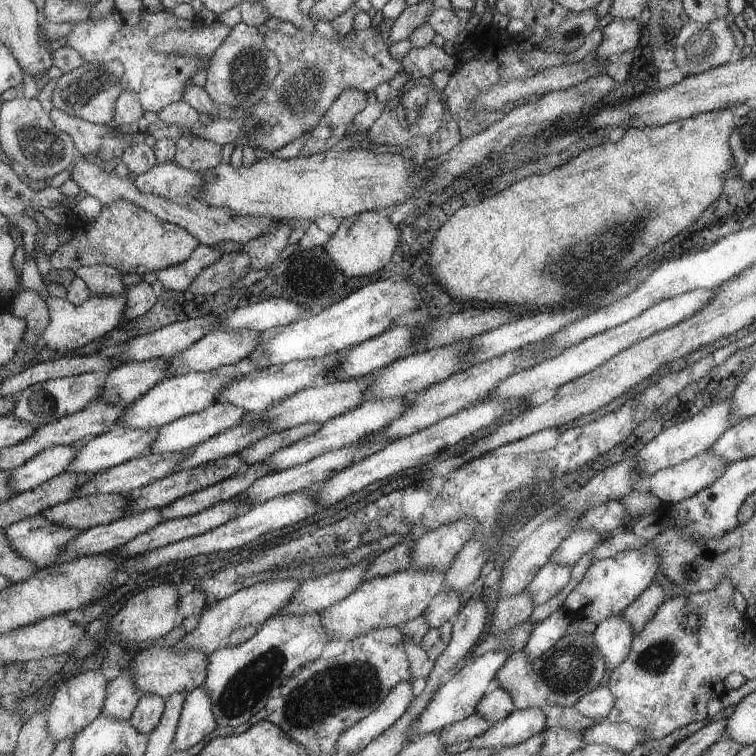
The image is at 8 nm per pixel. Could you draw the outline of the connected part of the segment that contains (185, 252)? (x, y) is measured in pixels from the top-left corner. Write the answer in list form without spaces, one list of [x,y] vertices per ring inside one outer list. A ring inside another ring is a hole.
[[[118,199],[105,204],[94,220],[82,220],[78,214],[71,216],[70,223],[63,226],[64,230],[72,231],[72,240],[60,245],[54,254],[49,256],[54,273],[57,270],[94,265],[106,265],[121,273],[140,274],[158,272],[159,270],[182,264],[198,246],[198,239],[181,226],[163,221],[154,213],[134,205],[133,202]]]

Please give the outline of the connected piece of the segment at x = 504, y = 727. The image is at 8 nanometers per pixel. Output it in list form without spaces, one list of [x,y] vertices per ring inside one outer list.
[[[529,708],[512,711],[504,720],[492,723],[490,728],[471,740],[474,749],[506,749],[519,745],[548,728],[548,716],[543,709]]]

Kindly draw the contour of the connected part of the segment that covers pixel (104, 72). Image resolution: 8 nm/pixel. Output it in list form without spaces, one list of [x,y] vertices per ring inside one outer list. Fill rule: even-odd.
[[[117,60],[104,63],[86,63],[64,73],[56,81],[53,90],[53,107],[71,117],[78,117],[89,123],[107,125],[114,118],[115,102],[123,91],[123,66]]]

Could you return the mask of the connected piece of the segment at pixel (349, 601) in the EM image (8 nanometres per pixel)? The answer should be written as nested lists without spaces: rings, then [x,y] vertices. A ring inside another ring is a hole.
[[[406,569],[387,577],[374,577],[364,581],[354,592],[336,604],[330,605],[324,614],[324,628],[333,638],[327,643],[320,658],[331,658],[346,650],[347,642],[359,633],[386,627],[402,626],[405,622],[419,617],[443,590],[445,570]]]

